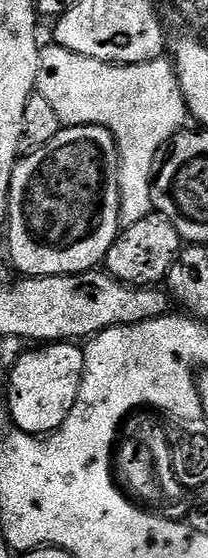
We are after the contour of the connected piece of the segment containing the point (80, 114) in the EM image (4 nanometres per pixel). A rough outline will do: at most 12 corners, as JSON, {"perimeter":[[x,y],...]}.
{"perimeter":[[39,53],[64,127],[119,150],[119,221],[153,211],[157,160],[189,119],[174,66]]}

